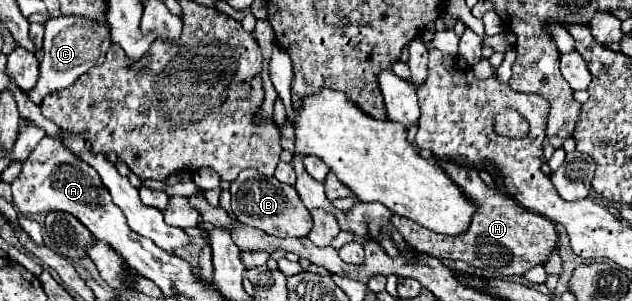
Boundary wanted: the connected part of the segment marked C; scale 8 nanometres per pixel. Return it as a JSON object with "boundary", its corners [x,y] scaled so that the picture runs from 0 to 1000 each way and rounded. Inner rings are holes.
{"boundary":[[[92,53],[79,60],[73,73],[73,113],[70,113],[70,159],[66,159],[66,206],[63,206],[63,266],[60,279],[44,306],[44,326],[54,346],[63,346],[76,312],[92,306],[98,292],[108,292],[123,266],[127,246],[133,246],[139,226],[146,226],[146,206],[158,206],[158,186],[168,179],[177,133],[171,120],[171,93],[165,80],[155,80],[139,60],[127,53]],[[142,153],[158,153],[158,166],[146,166]]]}

